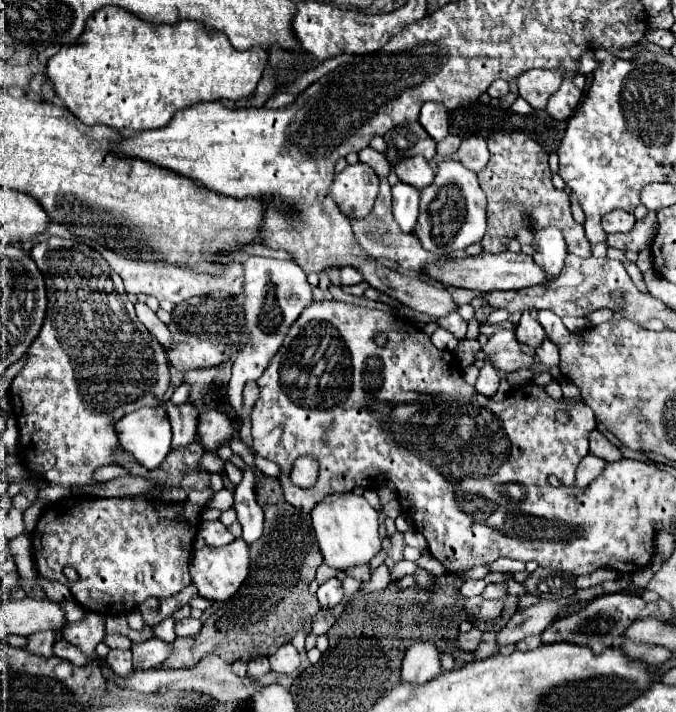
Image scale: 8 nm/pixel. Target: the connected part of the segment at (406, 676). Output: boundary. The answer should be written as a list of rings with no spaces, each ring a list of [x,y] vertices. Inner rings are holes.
[[[415,641],[407,647],[401,667],[401,681],[427,683],[427,679],[433,679],[441,671],[441,651],[431,641]]]

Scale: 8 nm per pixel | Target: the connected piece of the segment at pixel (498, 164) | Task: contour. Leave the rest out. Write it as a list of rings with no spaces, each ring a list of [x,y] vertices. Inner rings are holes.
[[[507,133],[507,135],[491,135],[489,151],[491,161],[483,171],[477,173],[479,185],[487,195],[487,221],[495,223],[487,225],[487,233],[481,239],[485,253],[505,251],[505,245],[513,239],[513,231],[517,231],[519,227],[535,231],[539,227],[555,225],[563,231],[569,253],[589,257],[591,255],[589,241],[585,237],[583,225],[579,225],[571,217],[569,195],[563,189],[555,189],[551,183],[551,169],[547,163],[545,149],[523,133]]]

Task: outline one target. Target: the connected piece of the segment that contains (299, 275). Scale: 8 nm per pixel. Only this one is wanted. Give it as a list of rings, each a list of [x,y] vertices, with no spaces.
[[[251,255],[243,263],[243,295],[245,295],[245,327],[249,331],[249,341],[239,351],[233,369],[231,381],[227,385],[227,401],[243,421],[243,385],[247,381],[259,379],[265,371],[269,361],[273,359],[275,351],[281,347],[283,337],[287,335],[289,327],[297,321],[301,311],[313,303],[313,287],[307,281],[307,273],[295,261],[279,261],[269,257]]]

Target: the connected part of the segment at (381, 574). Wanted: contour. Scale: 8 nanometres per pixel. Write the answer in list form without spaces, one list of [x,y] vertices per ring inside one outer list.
[[[381,564],[368,580],[360,587],[360,592],[371,593],[385,589],[390,581],[390,573],[385,564]]]

